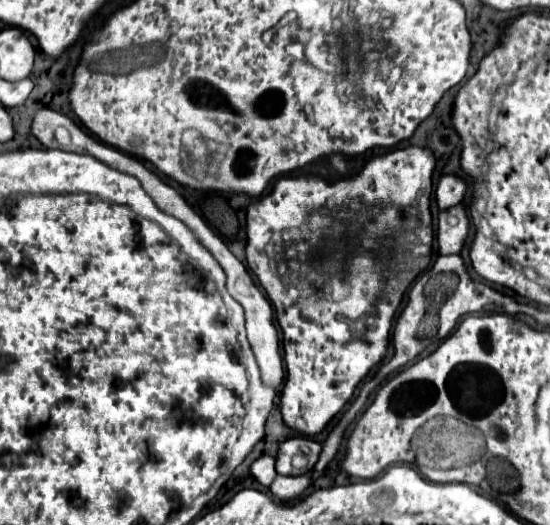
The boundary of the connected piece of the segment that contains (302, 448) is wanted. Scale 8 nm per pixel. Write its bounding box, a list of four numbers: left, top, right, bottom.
[276,437,322,475]

